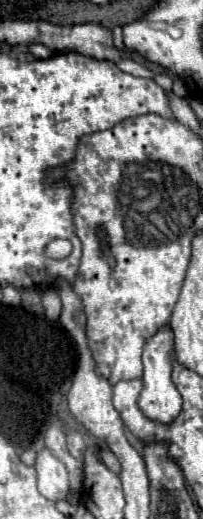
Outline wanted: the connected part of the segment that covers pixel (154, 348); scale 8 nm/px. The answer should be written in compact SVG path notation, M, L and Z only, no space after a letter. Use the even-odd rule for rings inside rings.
M163 326L151 340L147 340L143 348L143 392L139 396L139 408L153 420L171 422L181 412L181 394L177 392L171 380L171 364L173 364L173 332L169 326Z

